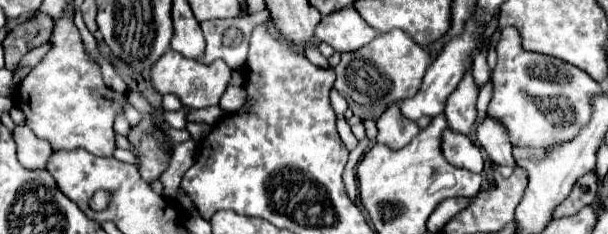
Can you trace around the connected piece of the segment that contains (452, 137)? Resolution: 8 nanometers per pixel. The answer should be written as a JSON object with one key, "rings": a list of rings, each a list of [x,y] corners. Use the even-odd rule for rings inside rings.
{"rings":[[[450,128],[444,130],[444,136],[442,136],[442,152],[444,152],[444,158],[458,166],[458,168],[466,168],[470,172],[476,172],[480,174],[482,168],[484,168],[484,160],[482,160],[482,154],[480,150],[468,140],[468,136],[464,134],[458,134],[458,132],[452,132]]]}

